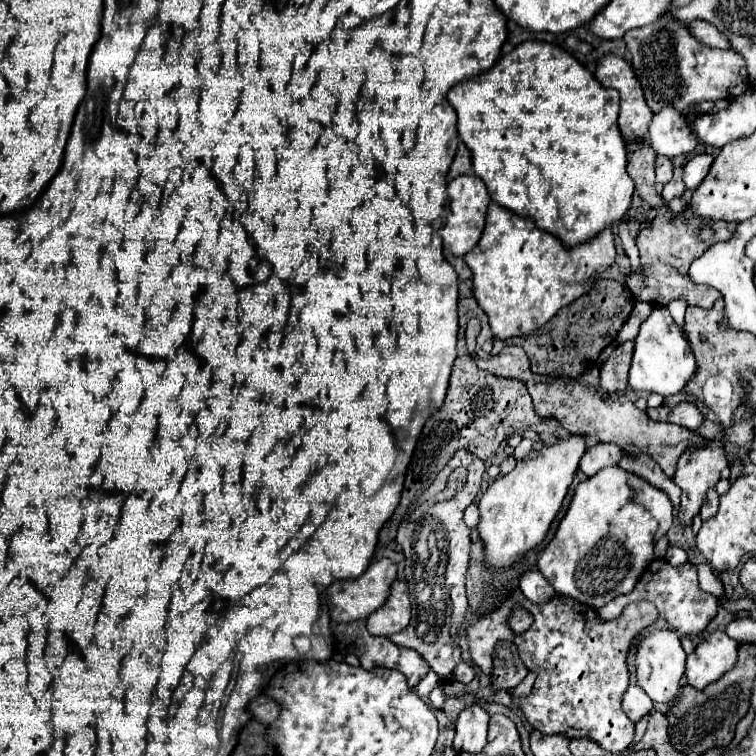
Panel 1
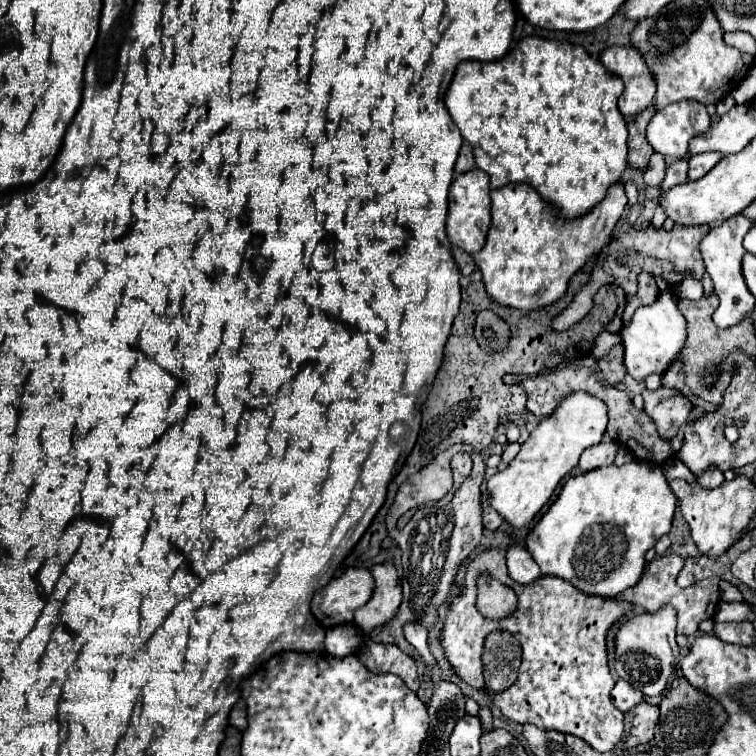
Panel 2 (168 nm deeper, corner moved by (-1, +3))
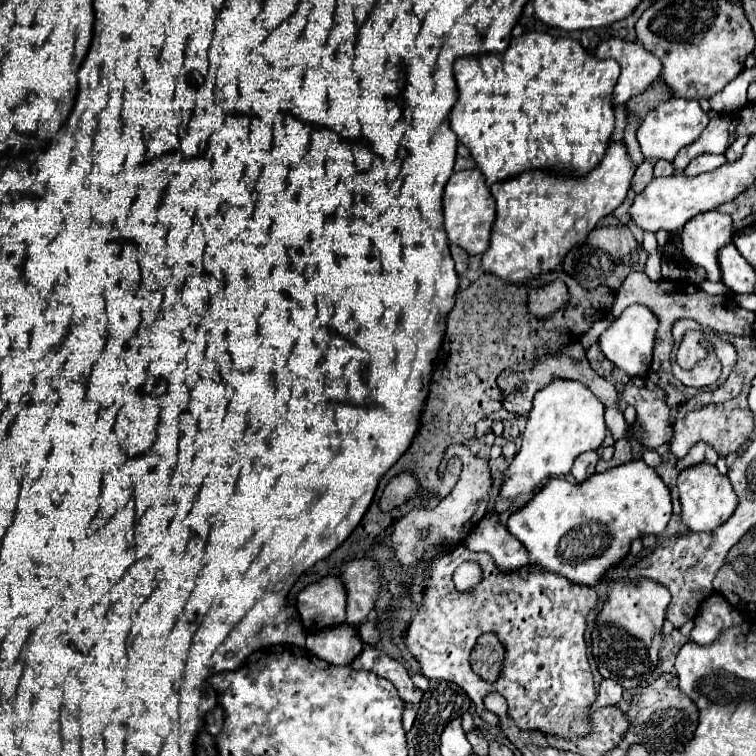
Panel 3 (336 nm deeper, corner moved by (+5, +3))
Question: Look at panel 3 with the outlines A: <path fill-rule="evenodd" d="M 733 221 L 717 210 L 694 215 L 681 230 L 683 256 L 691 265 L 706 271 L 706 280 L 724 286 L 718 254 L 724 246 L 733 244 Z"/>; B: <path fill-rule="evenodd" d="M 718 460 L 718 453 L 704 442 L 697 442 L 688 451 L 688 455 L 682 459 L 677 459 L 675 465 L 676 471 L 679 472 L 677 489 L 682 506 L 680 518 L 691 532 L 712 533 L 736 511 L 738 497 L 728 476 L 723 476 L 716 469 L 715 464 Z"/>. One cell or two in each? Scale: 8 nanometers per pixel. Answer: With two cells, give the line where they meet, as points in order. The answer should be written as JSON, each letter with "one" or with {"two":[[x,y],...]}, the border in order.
{"A":"one","B":{"two":[[714,465],[707,462],[697,463],[679,473]]}}

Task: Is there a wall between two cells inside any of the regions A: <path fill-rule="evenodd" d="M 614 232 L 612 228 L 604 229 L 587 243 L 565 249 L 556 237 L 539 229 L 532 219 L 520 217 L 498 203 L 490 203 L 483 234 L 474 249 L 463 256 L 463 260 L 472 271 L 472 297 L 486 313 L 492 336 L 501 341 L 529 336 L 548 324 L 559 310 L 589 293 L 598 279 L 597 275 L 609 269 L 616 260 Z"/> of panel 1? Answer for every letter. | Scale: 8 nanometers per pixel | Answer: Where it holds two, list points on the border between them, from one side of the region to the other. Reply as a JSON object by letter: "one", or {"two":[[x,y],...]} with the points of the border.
{"A":"one"}

